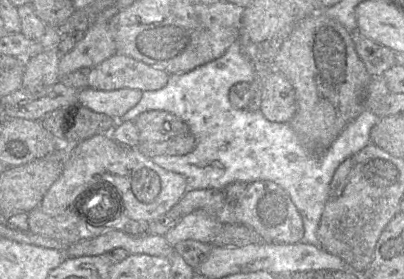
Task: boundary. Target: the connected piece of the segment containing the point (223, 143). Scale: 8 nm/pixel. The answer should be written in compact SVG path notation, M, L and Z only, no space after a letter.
M236 40L219 58L200 65L185 73L170 74L165 87L155 91L145 91L140 101L126 112L118 121L134 121L141 113L150 110L170 112L181 118L189 127L189 133L195 138L195 148L185 155L155 156L152 160L159 166L172 172L180 173L187 179L188 190L219 189L223 190L232 182L273 181L281 186L300 213L303 221L304 236L302 241L320 247L317 231L322 212L329 200L329 188L332 177L338 166L347 158L371 143L371 129L380 117L368 110L347 124L330 147L321 154L307 149L293 131L289 123L268 121L260 111L235 108L229 100L230 88L238 82L251 83L254 78L254 67L240 51Z

